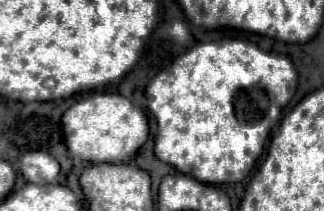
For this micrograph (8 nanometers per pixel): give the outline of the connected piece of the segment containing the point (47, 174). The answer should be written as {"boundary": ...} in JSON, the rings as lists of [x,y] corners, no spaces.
{"boundary":[[[44,150],[26,152],[20,160],[20,172],[28,182],[52,184],[60,172],[60,164]]]}

